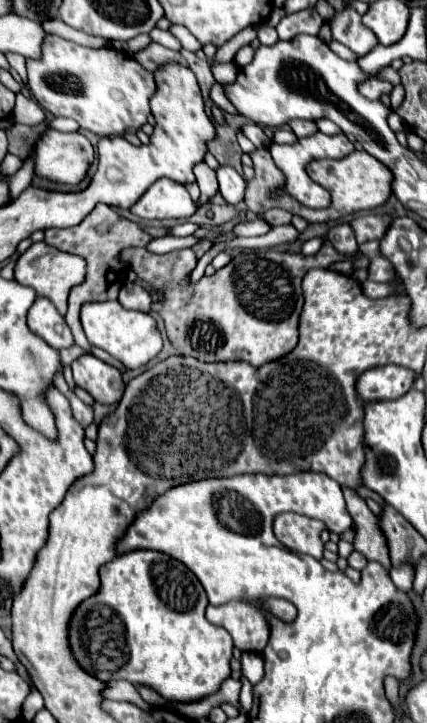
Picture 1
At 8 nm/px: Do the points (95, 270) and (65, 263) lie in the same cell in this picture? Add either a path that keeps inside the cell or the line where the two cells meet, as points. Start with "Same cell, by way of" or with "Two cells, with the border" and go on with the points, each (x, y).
Two cells, with the border (47, 243), (52, 247), (56, 247), (56, 249), (80, 255), (80, 257), (86, 260), (86, 276), (84, 281), (72, 287), (69, 293)

